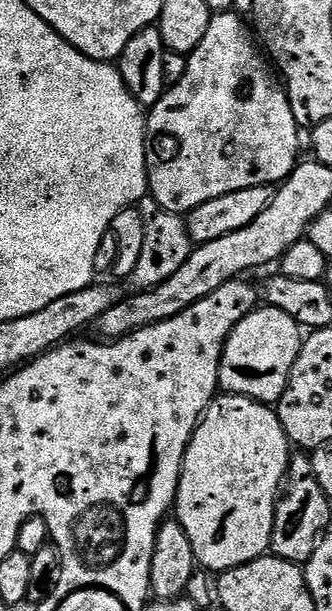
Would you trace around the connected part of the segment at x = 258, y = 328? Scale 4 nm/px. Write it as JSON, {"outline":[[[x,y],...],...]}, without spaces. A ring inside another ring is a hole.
{"outline":[[[268,304],[252,310],[243,320],[239,320],[225,342],[225,351],[221,357],[220,389],[230,394],[241,394],[245,398],[254,398],[256,402],[280,402],[289,383],[291,368],[295,368],[302,341],[301,323],[285,310]]]}

